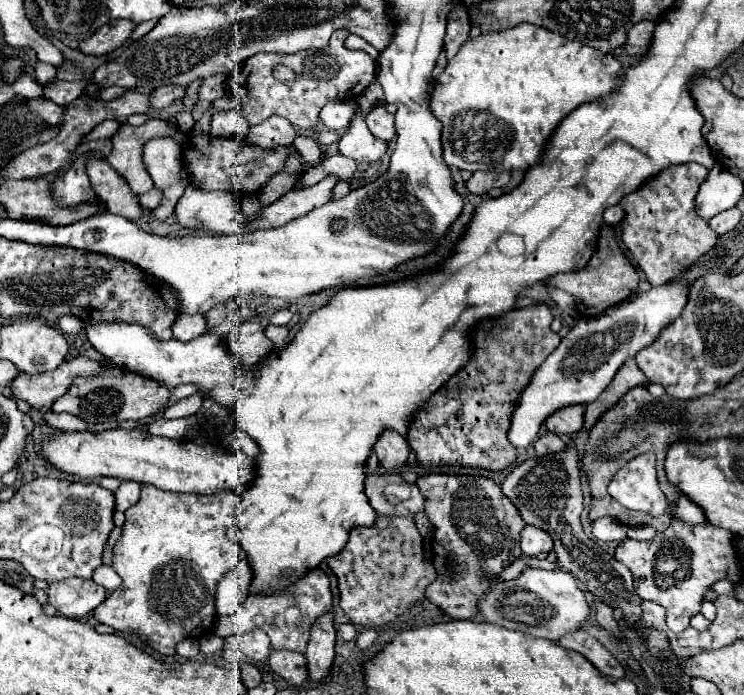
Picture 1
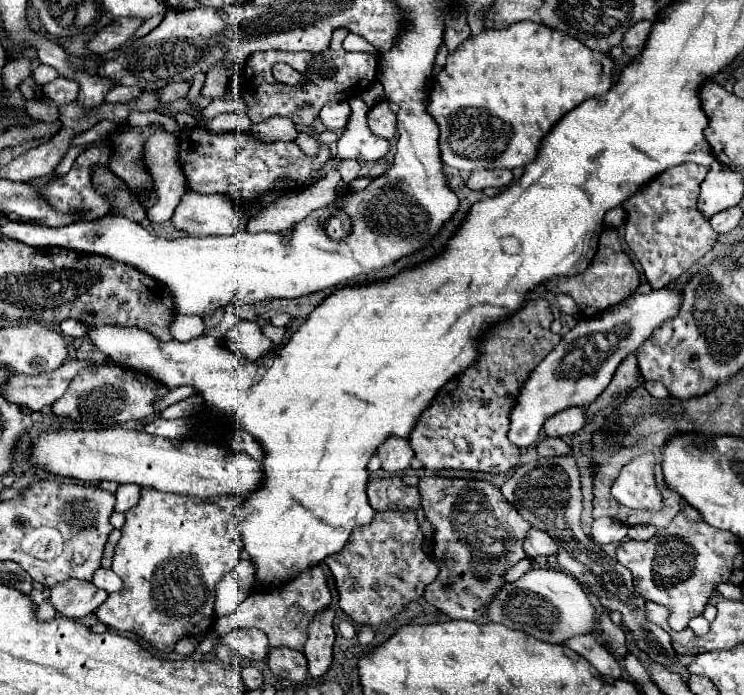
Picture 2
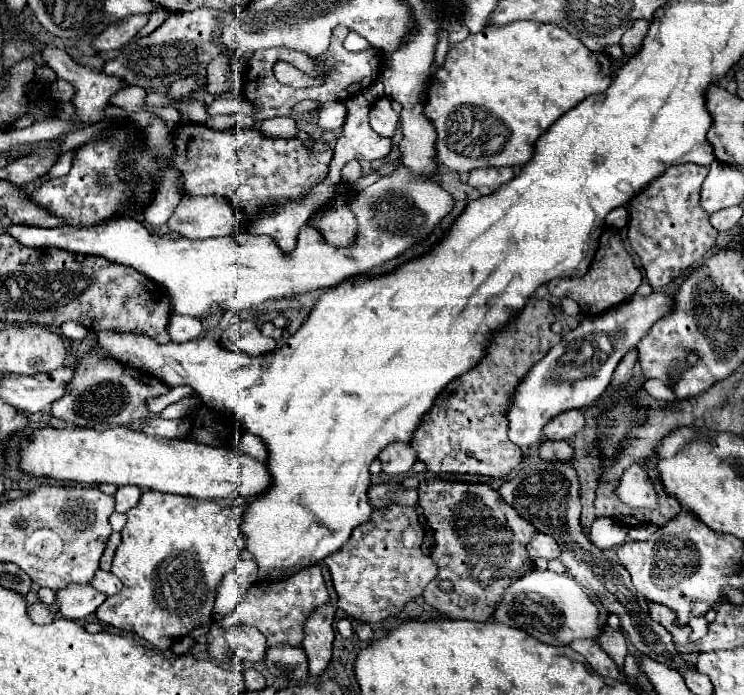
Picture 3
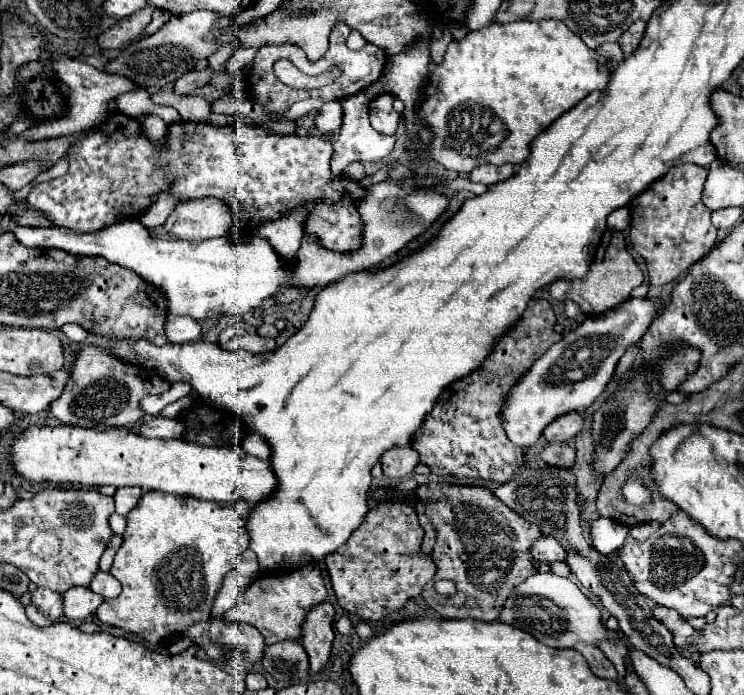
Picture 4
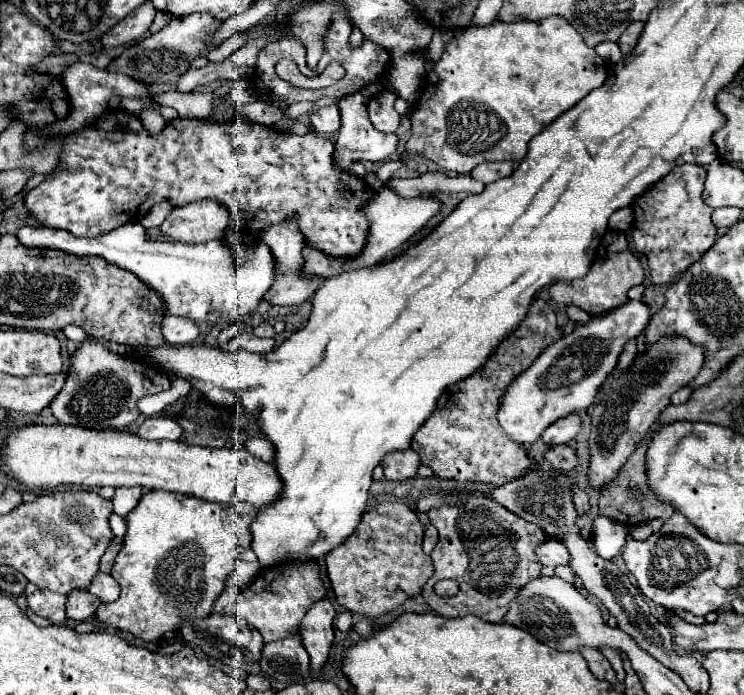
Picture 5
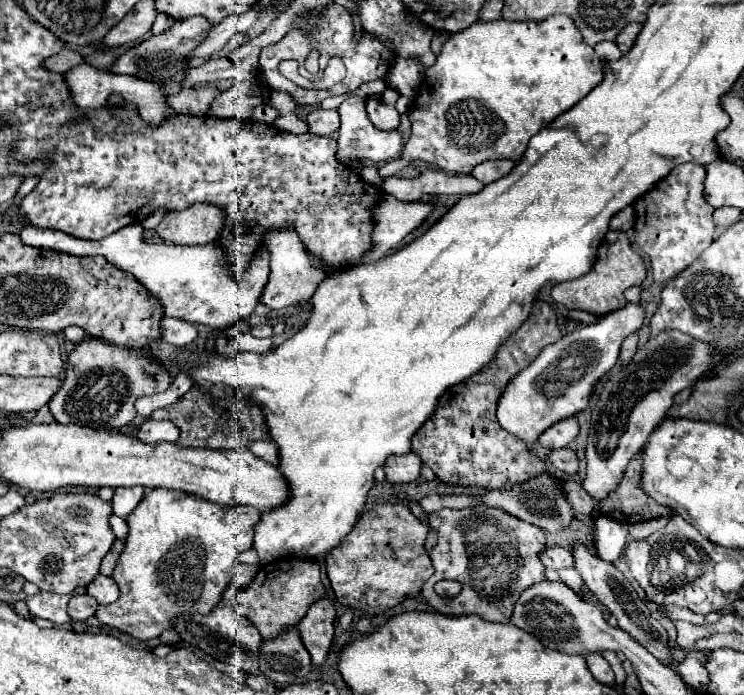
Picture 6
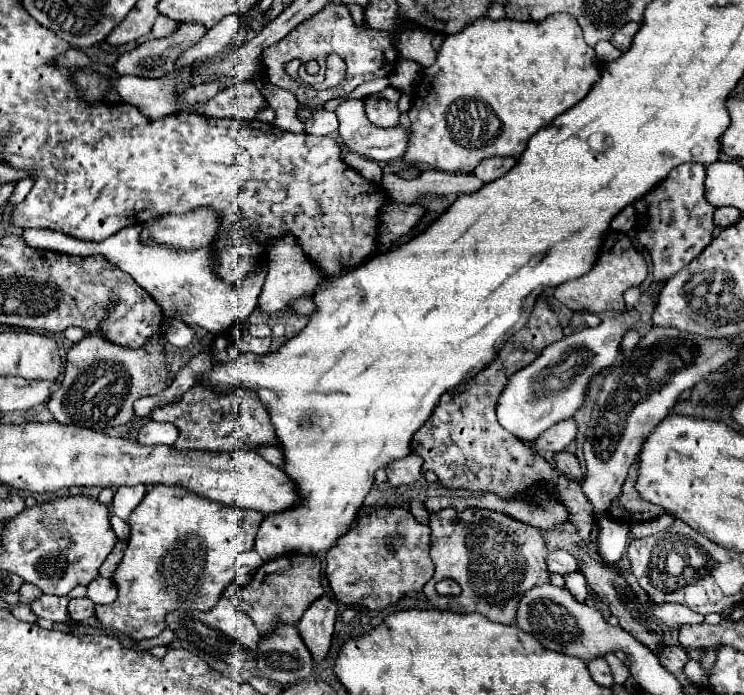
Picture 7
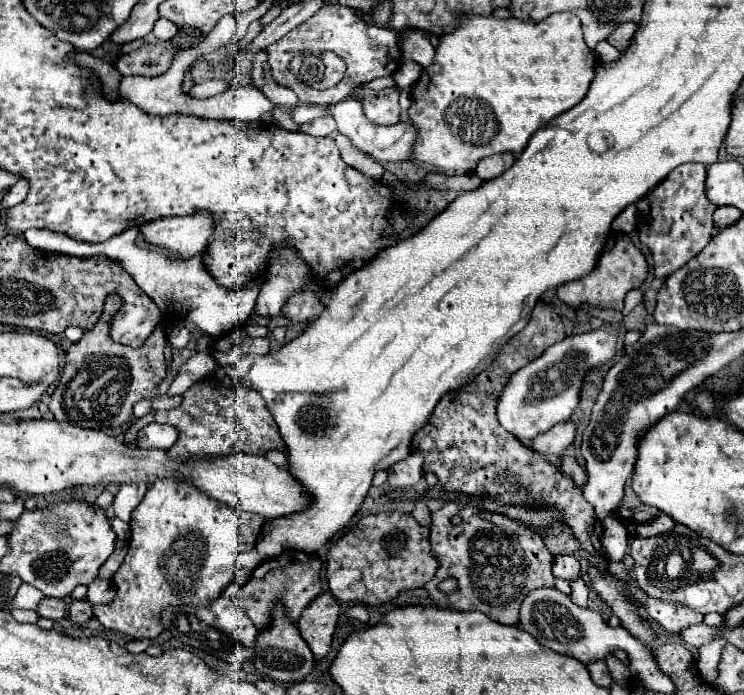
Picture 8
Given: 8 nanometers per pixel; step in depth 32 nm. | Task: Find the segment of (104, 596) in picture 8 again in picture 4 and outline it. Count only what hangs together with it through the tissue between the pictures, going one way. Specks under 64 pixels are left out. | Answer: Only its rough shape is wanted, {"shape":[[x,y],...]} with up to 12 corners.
{"shape":[[96,572],[90,582],[106,600],[120,594],[120,582],[110,572]]}

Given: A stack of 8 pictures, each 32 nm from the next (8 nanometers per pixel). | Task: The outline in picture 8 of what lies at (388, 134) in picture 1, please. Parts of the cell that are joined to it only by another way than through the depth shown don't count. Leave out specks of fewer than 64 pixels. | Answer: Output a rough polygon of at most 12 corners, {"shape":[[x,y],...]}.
{"shape":[[366,90],[360,98],[370,122],[398,122],[398,90]]}

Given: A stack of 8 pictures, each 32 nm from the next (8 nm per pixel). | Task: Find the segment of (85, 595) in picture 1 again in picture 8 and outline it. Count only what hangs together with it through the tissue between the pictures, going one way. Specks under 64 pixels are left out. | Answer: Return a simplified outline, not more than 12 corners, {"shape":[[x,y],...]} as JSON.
{"shape":[[72,600],[68,616],[74,624],[92,618],[90,600]]}

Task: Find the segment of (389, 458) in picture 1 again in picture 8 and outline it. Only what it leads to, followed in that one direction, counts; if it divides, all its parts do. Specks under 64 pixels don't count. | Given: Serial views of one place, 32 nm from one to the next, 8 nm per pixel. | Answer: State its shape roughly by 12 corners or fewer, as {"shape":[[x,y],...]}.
{"shape":[[410,454],[388,468],[392,488],[422,478],[422,456]]}

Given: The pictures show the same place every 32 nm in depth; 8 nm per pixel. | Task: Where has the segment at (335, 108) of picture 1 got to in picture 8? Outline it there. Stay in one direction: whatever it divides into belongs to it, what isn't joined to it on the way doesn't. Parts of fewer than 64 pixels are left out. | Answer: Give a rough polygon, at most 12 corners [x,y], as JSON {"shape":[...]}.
{"shape":[[316,118],[304,124],[302,132],[310,136],[332,136],[336,120]]}

